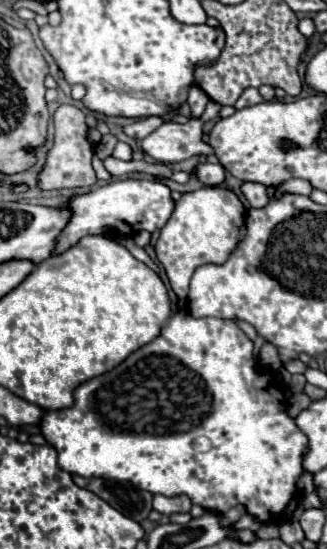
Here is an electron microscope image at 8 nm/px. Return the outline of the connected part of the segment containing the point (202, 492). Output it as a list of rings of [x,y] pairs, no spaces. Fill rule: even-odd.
[[[177,312],[175,316],[171,316],[171,320],[165,324],[165,328],[163,328],[163,332],[161,332],[161,336],[159,338],[155,338],[153,342],[149,342],[149,344],[145,344],[143,348],[139,348],[137,352],[133,352],[125,362],[121,362],[117,368],[113,368],[111,372],[107,372],[107,374],[103,374],[103,376],[97,376],[97,378],[91,378],[89,382],[85,382],[85,384],[81,384],[81,386],[77,386],[75,388],[75,404],[73,404],[73,408],[63,408],[63,410],[49,410],[49,412],[45,412],[45,416],[43,416],[43,420],[41,420],[41,430],[43,430],[43,436],[47,438],[47,442],[59,452],[59,466],[63,468],[63,470],[67,470],[67,472],[71,472],[71,474],[79,474],[79,476],[85,476],[85,478],[91,478],[91,476],[95,476],[95,478],[111,478],[111,480],[123,480],[123,482],[131,482],[133,486],[137,486],[137,488],[141,488],[141,490],[147,490],[147,492],[151,492],[151,494],[163,494],[163,496],[181,496],[181,494],[185,494],[185,496],[189,496],[189,500],[193,502],[193,504],[199,504],[201,508],[205,508],[205,510],[215,510],[217,514],[225,514],[227,510],[231,510],[233,506],[237,506],[237,504],[241,504],[241,506],[245,506],[245,510],[247,510],[247,514],[249,516],[253,516],[253,518],[257,518],[259,522],[263,522],[263,524],[267,524],[267,522],[277,522],[277,524],[281,524],[281,522],[285,522],[283,520],[283,514],[285,514],[285,510],[287,510],[287,502],[291,502],[295,496],[297,496],[297,480],[299,480],[299,476],[305,472],[303,470],[303,458],[305,458],[305,454],[307,454],[307,436],[299,430],[299,426],[295,424],[295,420],[289,416],[289,412],[287,412],[287,398],[285,398],[285,390],[279,386],[279,382],[275,382],[275,380],[263,380],[263,372],[269,372],[269,370],[261,370],[259,368],[259,364],[257,364],[257,360],[255,360],[255,354],[253,354],[253,342],[245,336],[245,332],[233,322],[233,320],[221,320],[221,318],[191,318],[187,312]],[[201,438],[207,438],[209,440],[209,448],[203,452],[201,448],[199,448],[199,442],[201,442]]]

